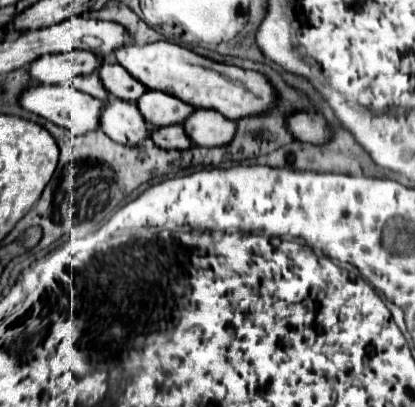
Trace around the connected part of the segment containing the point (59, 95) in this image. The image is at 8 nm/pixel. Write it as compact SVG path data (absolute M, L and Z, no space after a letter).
M30 84L26 90L20 92L18 104L28 112L34 112L58 126L68 128L72 136L80 136L98 128L98 116L104 106L102 100L78 92L74 86L46 86L46 84Z

